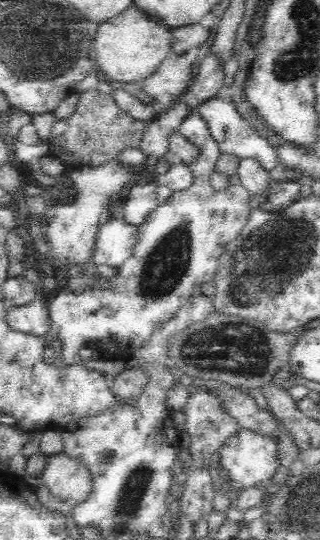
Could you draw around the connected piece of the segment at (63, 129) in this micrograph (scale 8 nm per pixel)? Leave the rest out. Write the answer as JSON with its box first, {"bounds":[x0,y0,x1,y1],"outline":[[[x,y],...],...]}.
{"bounds":[48,89,147,166],"outline":[[[97,89],[79,94],[74,114],[67,119],[57,120],[51,130],[48,155],[59,158],[63,164],[79,166],[101,166],[117,157],[127,148],[137,148],[143,139],[147,125],[136,122],[121,110],[113,97],[101,94]]]}

